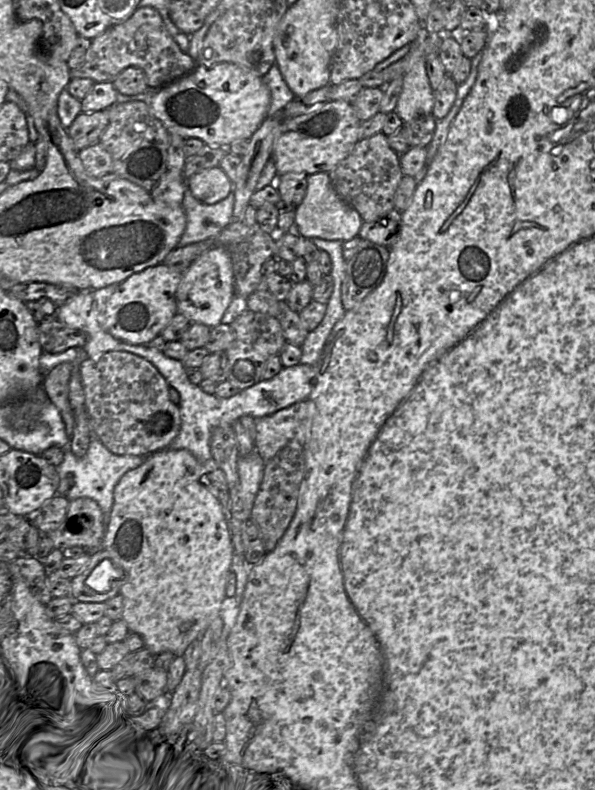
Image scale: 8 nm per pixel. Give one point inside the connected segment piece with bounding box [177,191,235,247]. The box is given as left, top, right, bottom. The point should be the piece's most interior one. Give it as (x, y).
(204, 221)

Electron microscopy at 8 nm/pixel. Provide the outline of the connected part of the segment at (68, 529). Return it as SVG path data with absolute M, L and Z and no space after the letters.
M78 498L69 502L67 513L61 523L48 533L40 533L40 538L41 536L48 537L54 549L82 547L90 557L102 548L104 535L105 517L99 505L90 498Z

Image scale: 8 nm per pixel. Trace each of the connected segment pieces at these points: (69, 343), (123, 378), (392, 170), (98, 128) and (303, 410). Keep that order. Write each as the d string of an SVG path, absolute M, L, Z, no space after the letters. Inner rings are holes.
M57 318L38 323L39 342L42 349L58 354L69 348L82 348L88 341L85 332L71 328Z
M110 351L97 357L89 357L81 364L79 372L85 394L86 410L92 429L92 436L97 437L110 452L122 456L149 456L160 450L167 449L170 443L179 434L181 428L180 411L178 405L173 404L169 398L170 385L158 369L148 360L129 352Z
M382 132L359 140L351 153L328 173L337 194L360 214L363 222L376 221L395 208L395 194L403 176L400 155L392 150Z
M109 109L97 112L81 112L67 129L77 151L100 142L109 124Z
M306 399L256 419L255 450L267 462L291 441L304 446L310 438L315 414L314 402Z

